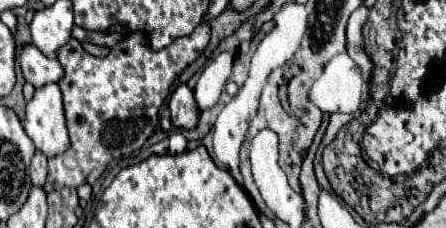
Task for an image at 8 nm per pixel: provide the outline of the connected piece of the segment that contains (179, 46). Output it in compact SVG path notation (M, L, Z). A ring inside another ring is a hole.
M199 24L189 36L173 40L169 46L165 46L165 50L149 50L149 38L145 38L145 34L129 34L121 42L117 42L105 58L91 56L83 50L79 40L71 38L57 54L61 66L65 68L65 78L61 80L59 88L63 92L71 148L55 158L49 158L45 192L61 190L63 186L77 188L81 184L95 184L109 162L121 156L129 156L133 150L141 148L157 126L157 112L169 96L175 78L205 50L205 46L209 44L209 32L209 24Z

